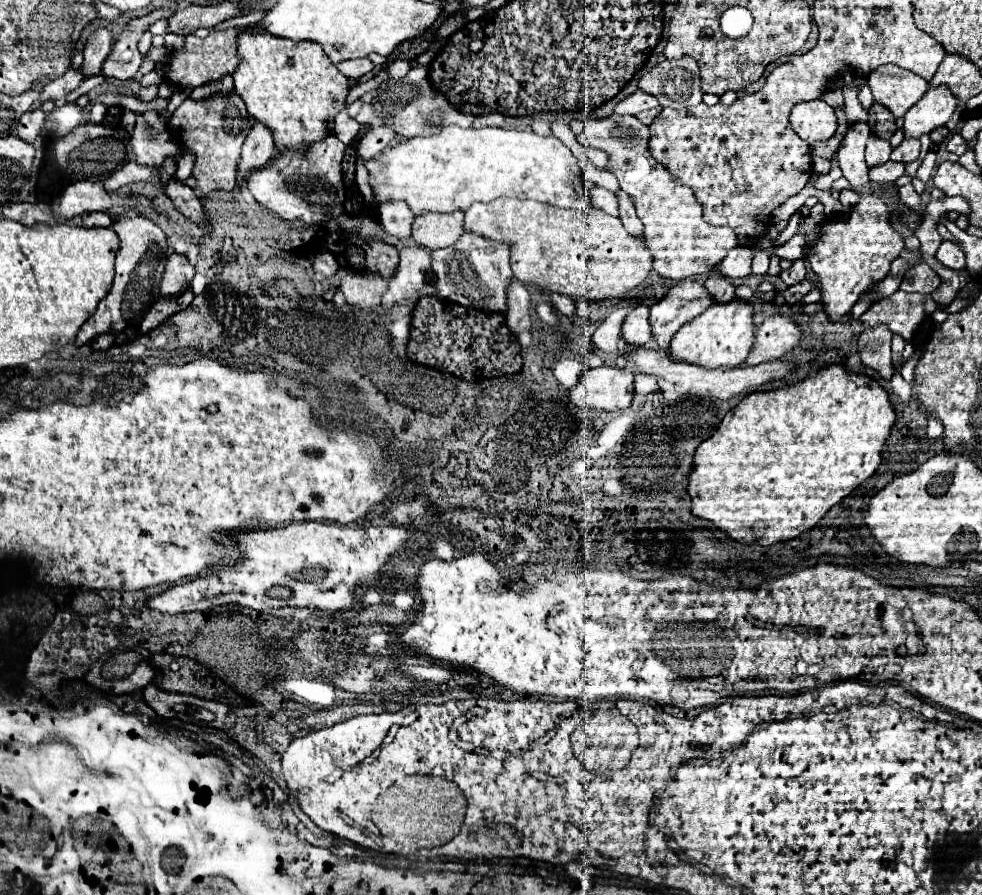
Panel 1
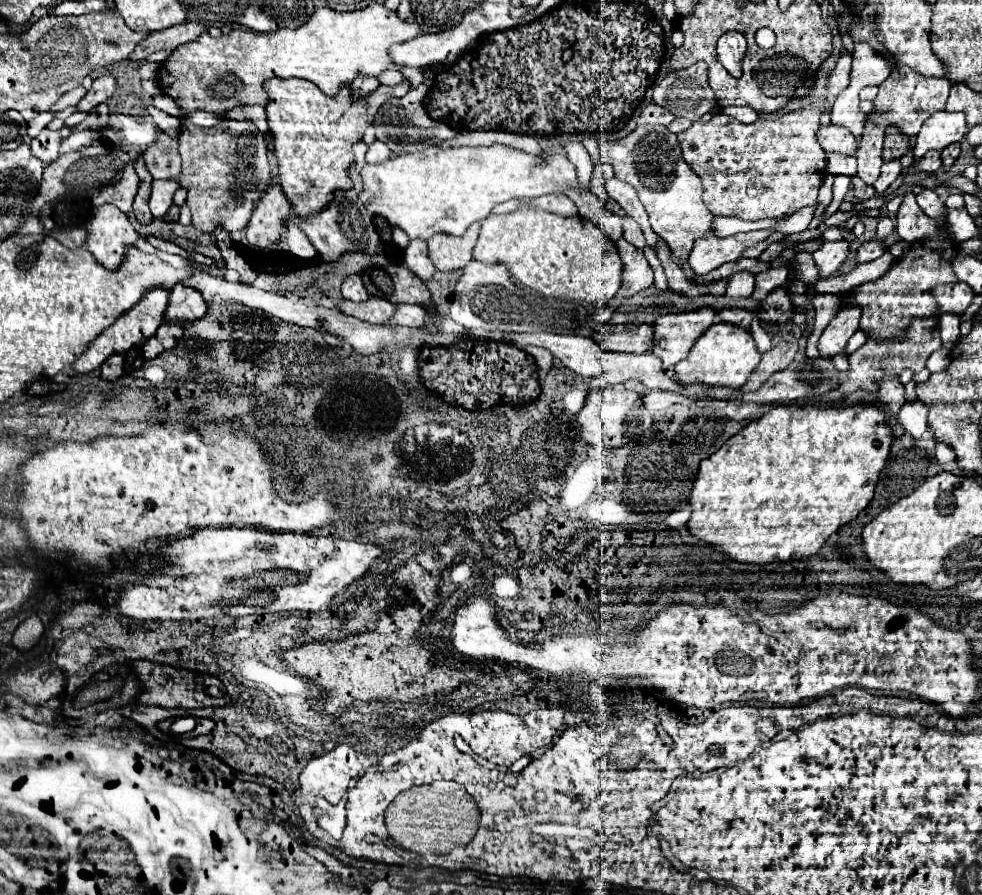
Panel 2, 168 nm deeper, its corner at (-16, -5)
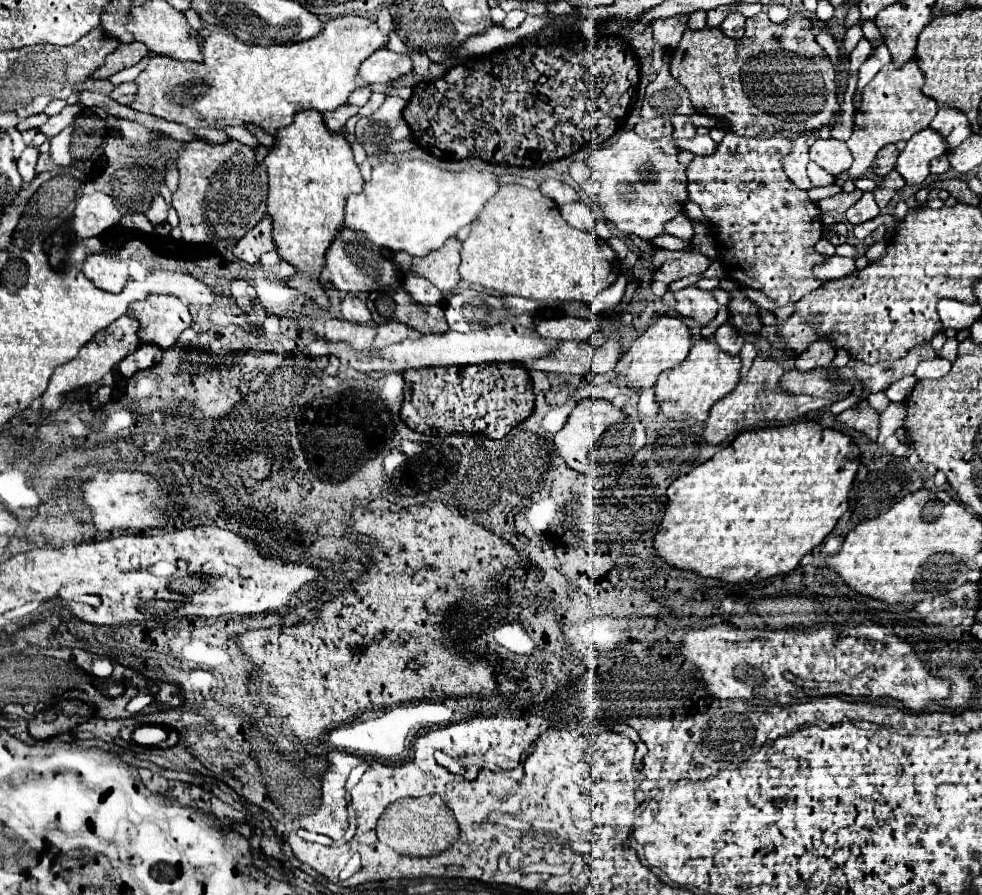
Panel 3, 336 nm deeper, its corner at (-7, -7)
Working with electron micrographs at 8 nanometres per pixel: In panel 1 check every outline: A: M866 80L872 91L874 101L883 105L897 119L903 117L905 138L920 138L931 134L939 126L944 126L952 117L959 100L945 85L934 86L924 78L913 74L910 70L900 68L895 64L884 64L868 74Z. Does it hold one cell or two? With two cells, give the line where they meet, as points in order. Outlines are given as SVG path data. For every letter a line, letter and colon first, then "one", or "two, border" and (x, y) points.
A: two, border (929, 83), (926, 91), (903, 117)

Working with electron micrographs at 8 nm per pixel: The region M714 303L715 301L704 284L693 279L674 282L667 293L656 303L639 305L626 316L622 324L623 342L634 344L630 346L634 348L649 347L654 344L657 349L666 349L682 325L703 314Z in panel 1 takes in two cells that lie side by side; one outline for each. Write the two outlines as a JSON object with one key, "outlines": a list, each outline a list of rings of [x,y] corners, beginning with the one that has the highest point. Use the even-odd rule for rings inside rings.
{"outlines":[[[[696,280],[672,283],[661,299],[649,305],[655,348],[669,347],[672,337],[682,325],[703,314],[714,303],[706,286]]],[[[649,305],[637,306],[626,316],[622,324],[622,339],[624,344],[634,344],[630,347],[649,347],[653,344],[652,325],[649,321]]]]}

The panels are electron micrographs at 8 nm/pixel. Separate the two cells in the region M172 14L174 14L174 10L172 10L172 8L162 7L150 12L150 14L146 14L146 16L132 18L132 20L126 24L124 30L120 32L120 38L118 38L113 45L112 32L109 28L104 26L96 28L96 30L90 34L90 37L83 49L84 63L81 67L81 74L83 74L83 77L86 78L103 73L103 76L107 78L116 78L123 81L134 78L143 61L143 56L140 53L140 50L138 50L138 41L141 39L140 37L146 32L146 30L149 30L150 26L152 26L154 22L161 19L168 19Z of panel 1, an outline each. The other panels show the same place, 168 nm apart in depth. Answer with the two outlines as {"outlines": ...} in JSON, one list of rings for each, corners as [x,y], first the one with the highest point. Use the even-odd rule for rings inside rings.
{"outlines":[[[[158,8],[146,14],[132,18],[120,32],[120,38],[113,44],[112,51],[103,63],[102,73],[107,78],[131,80],[142,65],[143,56],[138,50],[140,37],[149,30],[157,20],[168,19],[174,14],[172,8]]],[[[100,26],[90,34],[83,49],[84,63],[81,74],[91,77],[102,73],[103,63],[112,51],[112,32],[108,27]]]]}

